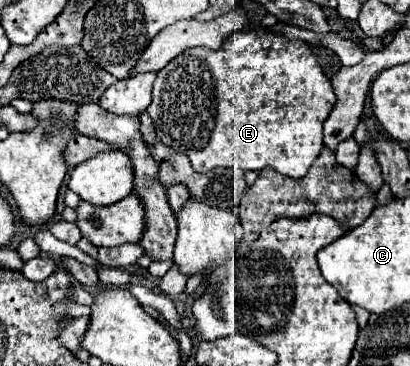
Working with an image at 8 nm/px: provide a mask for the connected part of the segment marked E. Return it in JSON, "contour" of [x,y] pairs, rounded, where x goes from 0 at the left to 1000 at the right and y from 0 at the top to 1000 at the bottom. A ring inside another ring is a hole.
{"contour":[[[641,79],[583,85],[529,139],[505,128],[446,139],[383,199],[373,281],[359,309],[378,336],[388,385],[432,418],[451,418],[480,473],[505,473],[524,456],[588,467],[666,456],[700,484],[734,489],[788,407],[788,336],[817,276],[807,221],[793,210],[763,128],[749,112],[700,107]]]}

